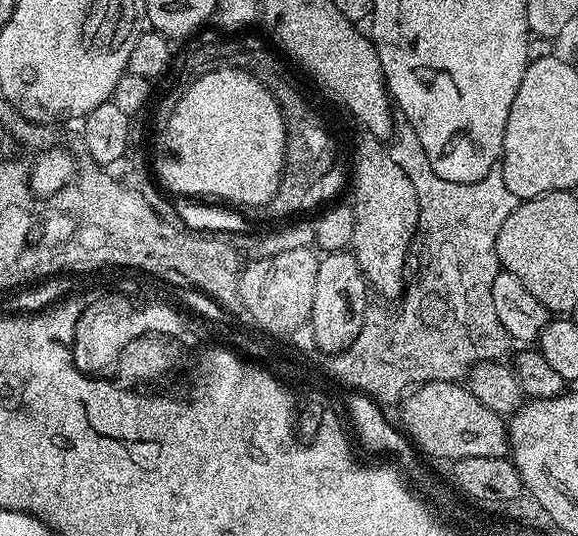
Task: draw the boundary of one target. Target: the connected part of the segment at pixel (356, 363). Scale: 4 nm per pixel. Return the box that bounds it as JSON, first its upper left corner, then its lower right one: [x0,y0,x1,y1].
[328,119,520,403]

